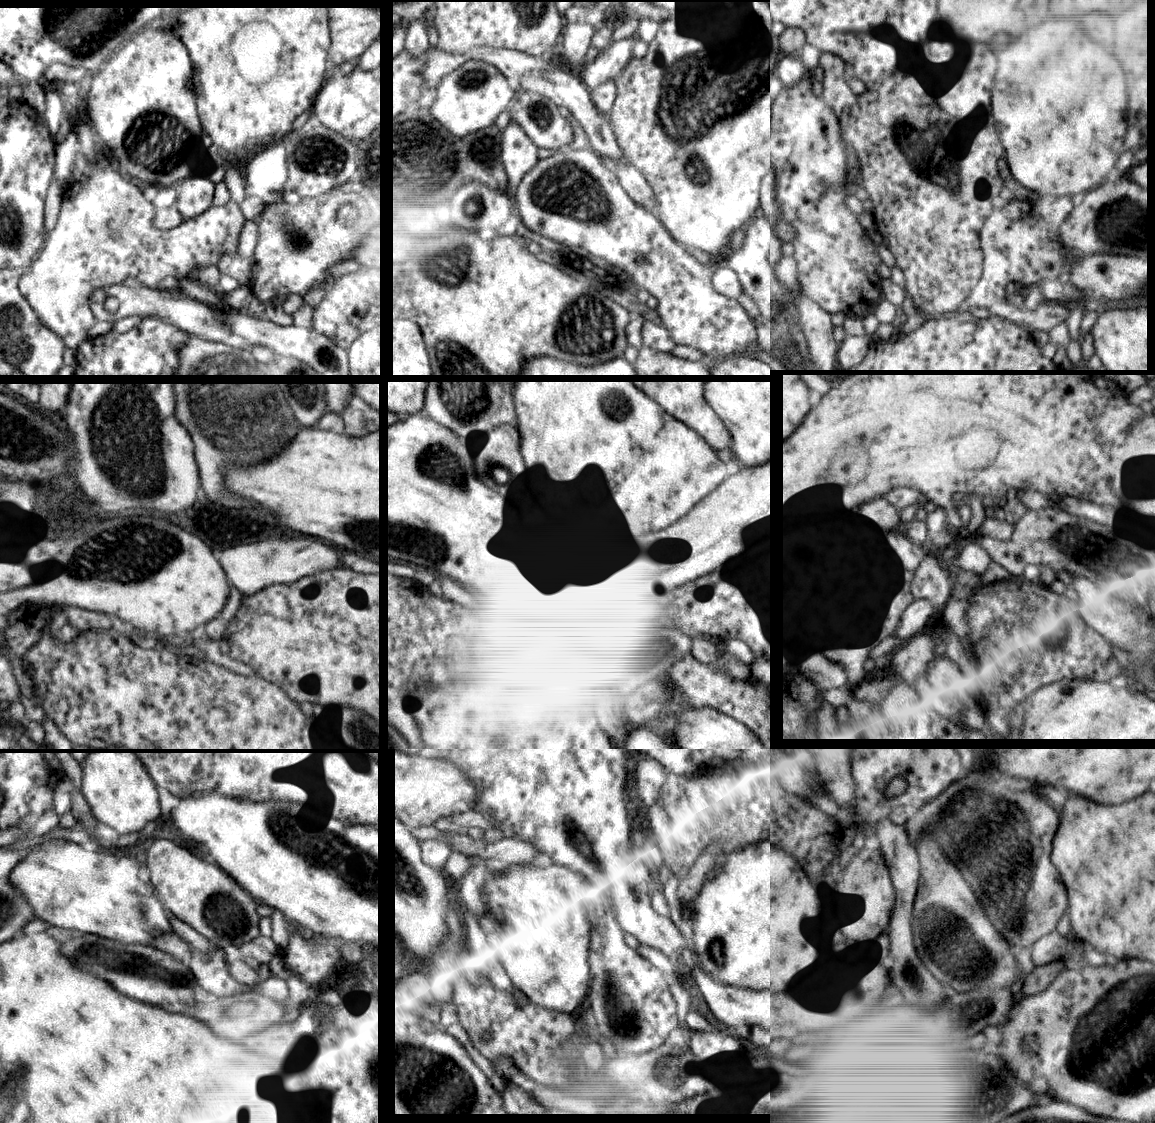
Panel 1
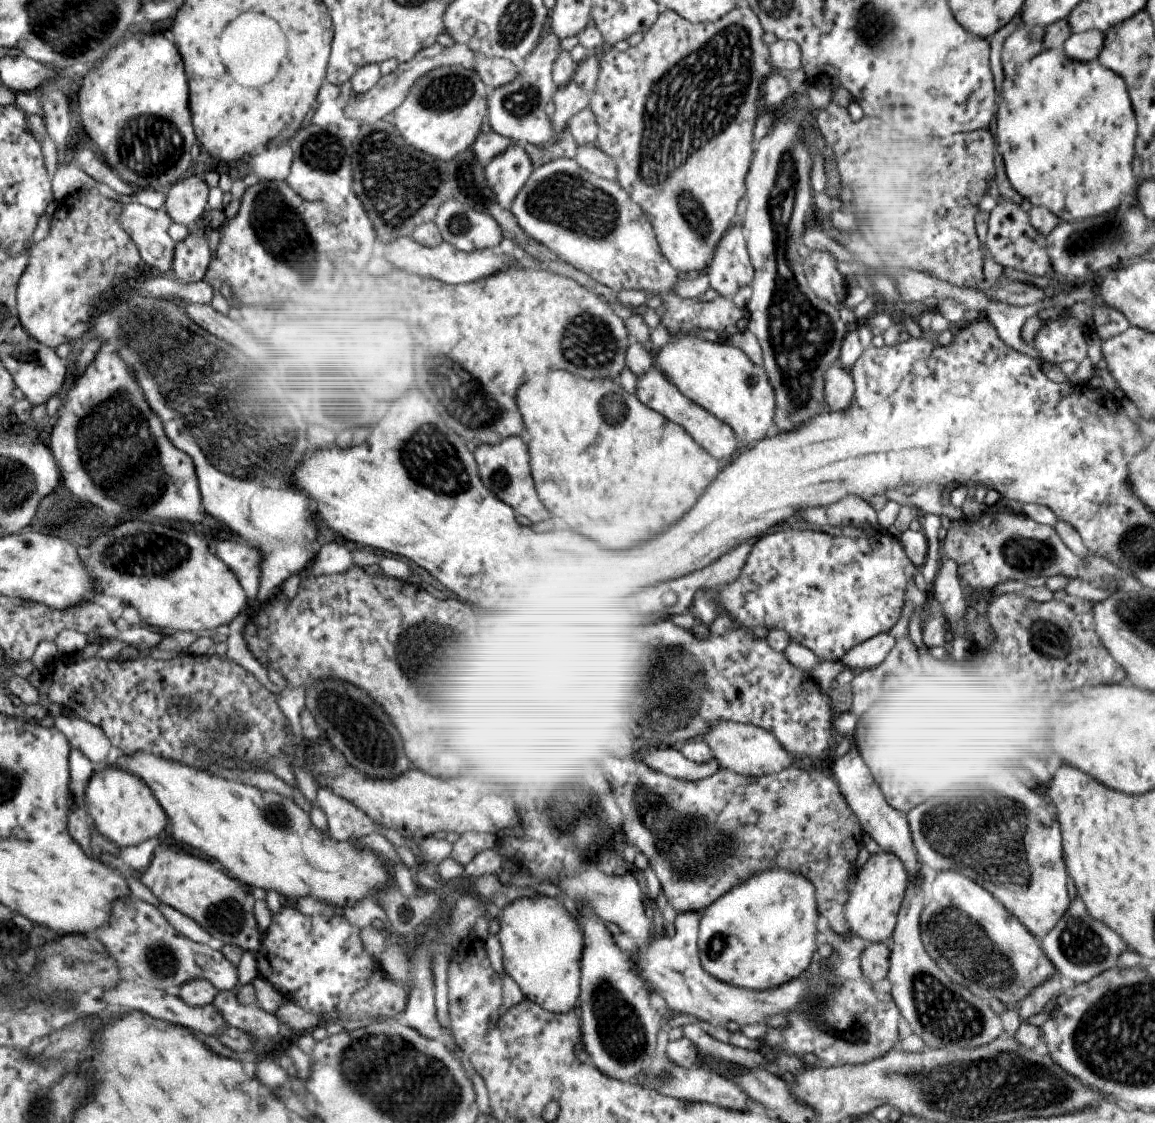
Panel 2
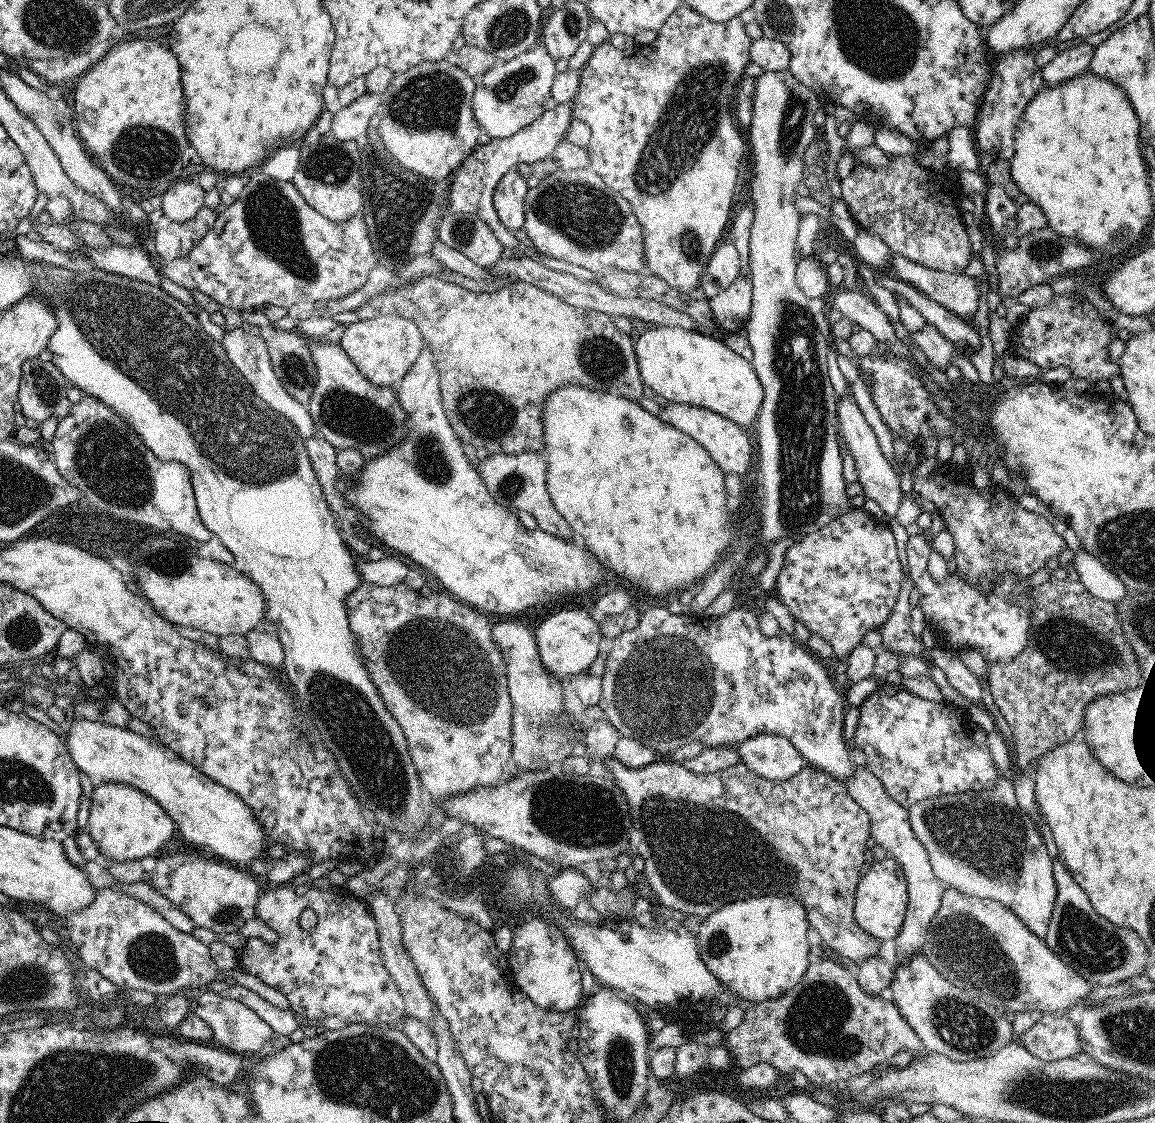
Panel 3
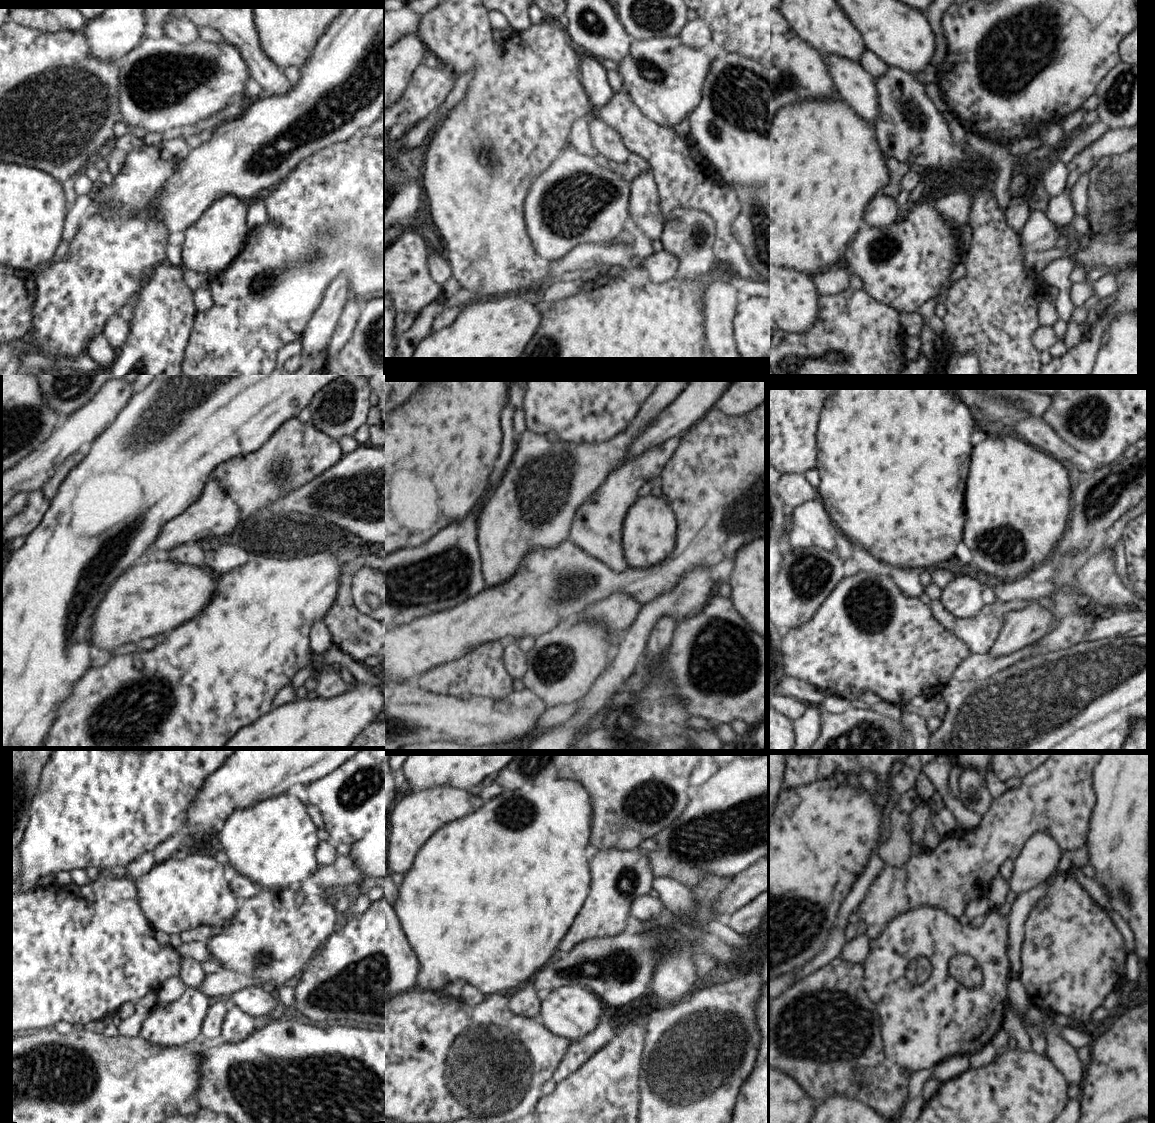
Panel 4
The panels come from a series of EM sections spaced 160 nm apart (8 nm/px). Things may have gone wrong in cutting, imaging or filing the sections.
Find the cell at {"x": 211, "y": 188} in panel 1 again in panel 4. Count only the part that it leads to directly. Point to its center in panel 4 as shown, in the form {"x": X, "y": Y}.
{"x": 962, "y": 597}

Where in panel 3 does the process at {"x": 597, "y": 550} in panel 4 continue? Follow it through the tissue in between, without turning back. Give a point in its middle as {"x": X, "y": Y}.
{"x": 890, "y": 827}

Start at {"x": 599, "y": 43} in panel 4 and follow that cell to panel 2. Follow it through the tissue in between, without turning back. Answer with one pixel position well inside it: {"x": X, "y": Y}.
{"x": 573, "y": 12}

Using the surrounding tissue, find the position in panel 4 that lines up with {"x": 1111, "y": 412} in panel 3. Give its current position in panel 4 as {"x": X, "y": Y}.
{"x": 805, "y": 792}

